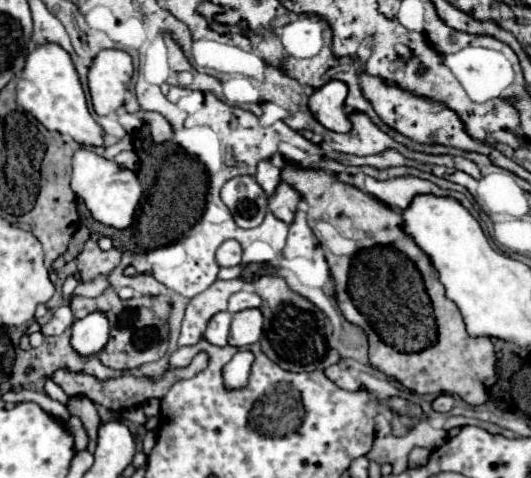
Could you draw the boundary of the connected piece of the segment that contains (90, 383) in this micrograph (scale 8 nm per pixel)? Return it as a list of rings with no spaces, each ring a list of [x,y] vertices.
[[[195,359],[193,365],[183,367],[183,369],[171,369],[165,371],[159,379],[151,379],[151,377],[133,377],[133,375],[121,375],[121,377],[113,377],[113,379],[97,379],[95,375],[89,375],[85,371],[69,371],[69,369],[57,369],[51,375],[51,381],[57,383],[69,397],[75,395],[85,395],[87,399],[91,399],[95,405],[103,405],[111,411],[119,411],[123,413],[125,409],[131,407],[141,407],[143,403],[147,403],[149,399],[163,399],[167,395],[167,391],[173,387],[173,383],[177,383],[179,379],[191,379],[193,375],[197,375],[199,371],[203,371],[207,365],[207,361],[203,359],[203,363],[199,363],[199,359]]]

